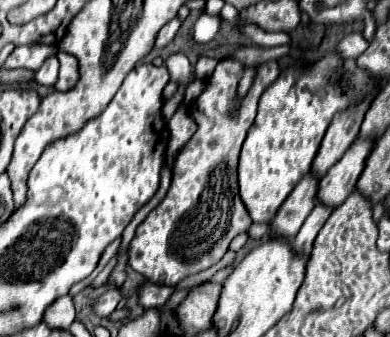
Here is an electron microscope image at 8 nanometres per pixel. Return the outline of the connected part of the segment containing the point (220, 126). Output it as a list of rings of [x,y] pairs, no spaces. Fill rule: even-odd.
[[[223,60],[211,74],[205,92],[189,106],[191,118],[197,122],[197,132],[179,152],[173,180],[163,202],[149,212],[139,224],[129,246],[129,266],[151,284],[177,286],[183,278],[193,276],[217,264],[229,250],[231,240],[247,232],[253,224],[237,186],[237,158],[241,144],[253,126],[259,96],[277,80],[279,64],[265,62],[257,66],[255,82],[243,100],[237,100],[237,82],[243,64],[237,60]],[[237,106],[233,118],[231,110]]]

